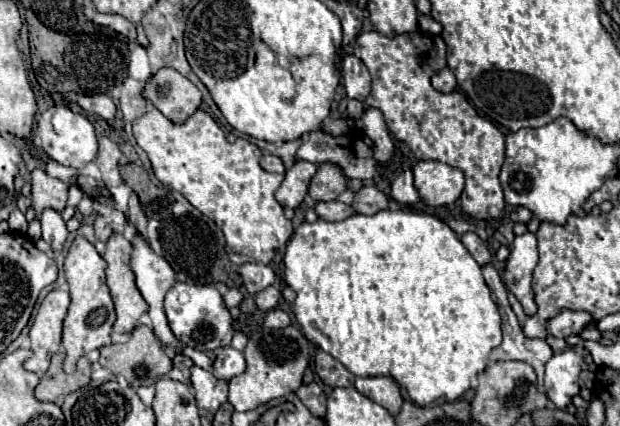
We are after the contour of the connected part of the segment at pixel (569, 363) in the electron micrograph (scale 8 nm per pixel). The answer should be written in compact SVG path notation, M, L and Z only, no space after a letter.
M564 349L546 363L546 395L558 407L566 409L574 395L578 395L578 375L582 371L582 355L574 349Z

